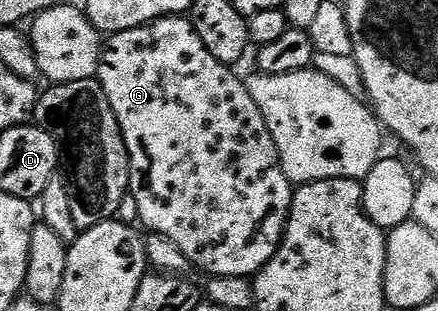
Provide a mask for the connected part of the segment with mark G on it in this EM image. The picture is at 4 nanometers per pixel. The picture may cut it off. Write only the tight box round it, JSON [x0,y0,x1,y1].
[98,16,294,279]

